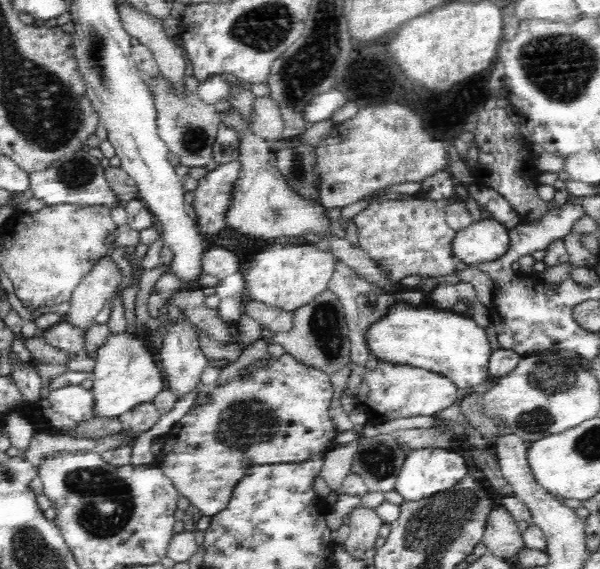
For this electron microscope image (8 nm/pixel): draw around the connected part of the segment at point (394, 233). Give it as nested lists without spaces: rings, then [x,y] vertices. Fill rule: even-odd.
[[[376,198],[370,200],[364,210],[360,210],[352,219],[356,224],[361,252],[376,263],[376,269],[382,277],[392,284],[398,284],[402,278],[415,275],[420,278],[445,275],[457,276],[460,281],[474,285],[478,299],[487,308],[492,307],[494,299],[494,280],[486,273],[477,271],[473,265],[464,270],[456,266],[453,243],[459,234],[445,219],[446,199],[400,199]]]

